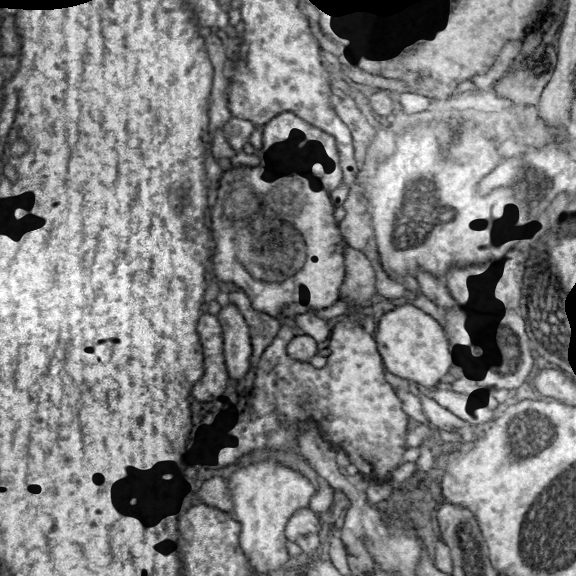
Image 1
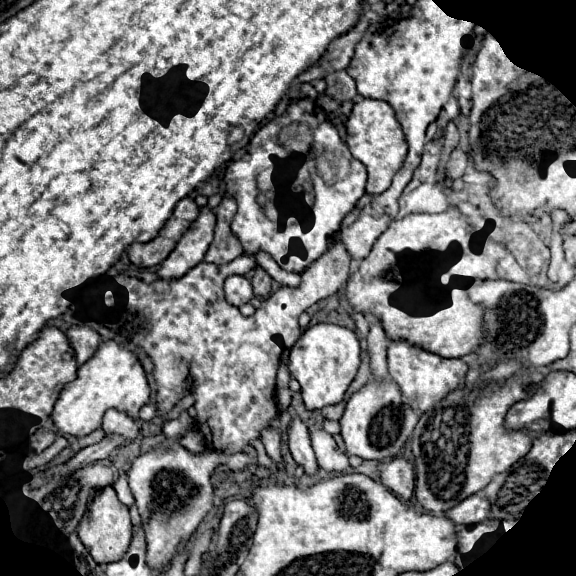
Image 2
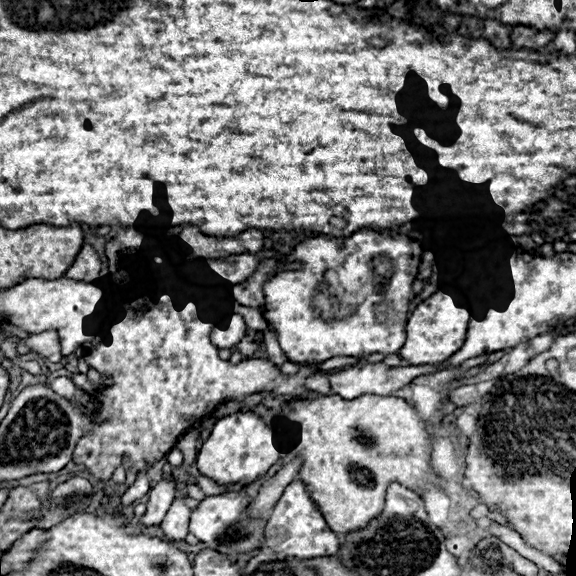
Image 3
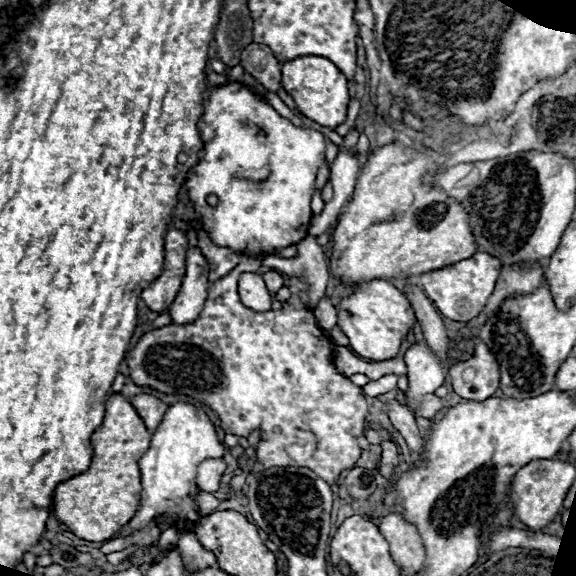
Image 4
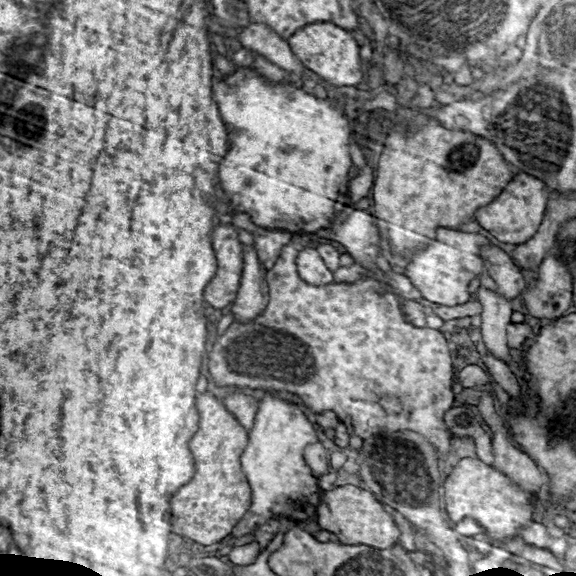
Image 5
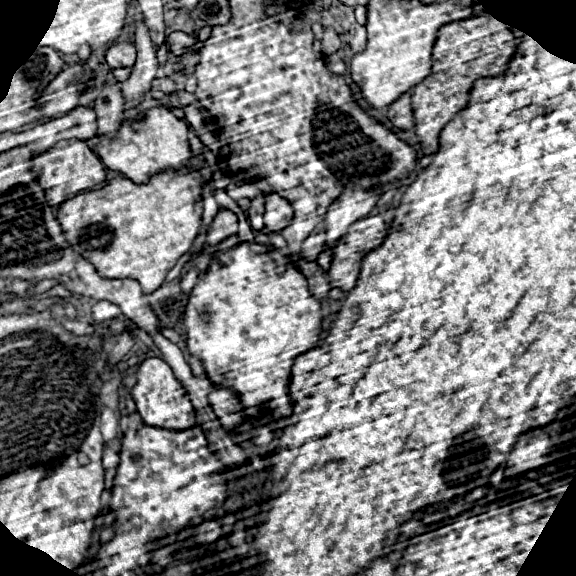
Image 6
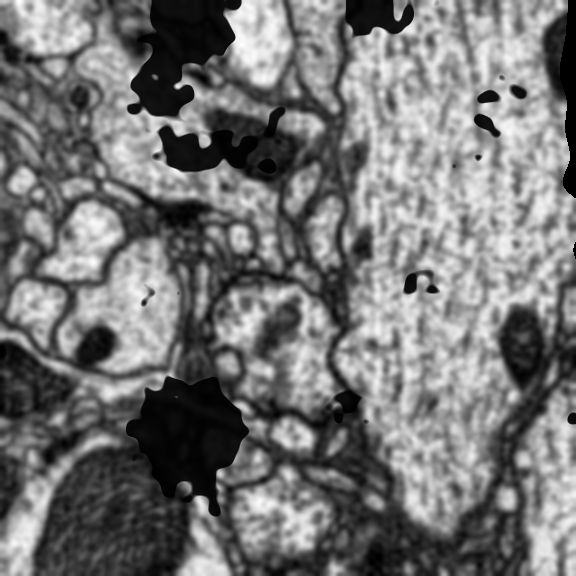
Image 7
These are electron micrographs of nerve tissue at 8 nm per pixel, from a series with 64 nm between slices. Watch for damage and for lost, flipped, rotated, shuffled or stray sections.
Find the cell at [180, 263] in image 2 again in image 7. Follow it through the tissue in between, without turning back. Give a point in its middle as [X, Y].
[297, 191]

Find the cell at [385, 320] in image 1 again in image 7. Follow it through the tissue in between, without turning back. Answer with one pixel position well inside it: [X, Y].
[86, 240]

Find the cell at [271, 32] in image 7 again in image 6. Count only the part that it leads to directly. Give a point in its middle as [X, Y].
[401, 28]

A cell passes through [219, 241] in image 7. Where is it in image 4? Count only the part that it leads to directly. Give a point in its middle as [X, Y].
[274, 279]

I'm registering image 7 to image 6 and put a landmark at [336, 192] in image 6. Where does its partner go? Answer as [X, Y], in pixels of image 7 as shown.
[279, 193]

